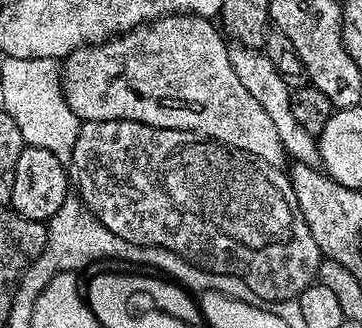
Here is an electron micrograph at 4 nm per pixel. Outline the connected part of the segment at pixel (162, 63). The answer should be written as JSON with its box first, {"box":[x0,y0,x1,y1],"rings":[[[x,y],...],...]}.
{"box":[61,16,289,169],"rings":[[[160,16],[157,20],[139,24],[100,43],[73,50],[61,64],[63,96],[73,114],[80,121],[136,120],[149,126],[189,132],[214,140],[217,144],[226,144],[228,148],[247,152],[269,166],[282,169],[289,158],[283,149],[281,134],[277,134],[273,118],[261,110],[257,98],[253,98],[253,94],[241,86],[241,78],[237,78],[237,72],[233,70],[228,41],[224,33],[211,24],[214,23],[205,16]]]}

